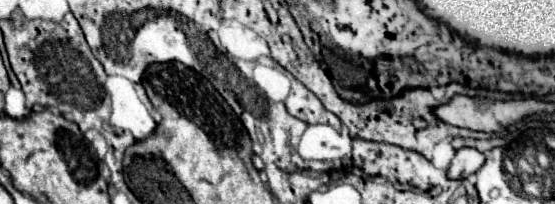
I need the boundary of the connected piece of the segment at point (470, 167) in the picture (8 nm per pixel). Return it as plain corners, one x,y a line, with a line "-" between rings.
461,148
455,152
455,158
449,166
449,178
467,178
469,174
477,172
485,162
485,154
475,148

